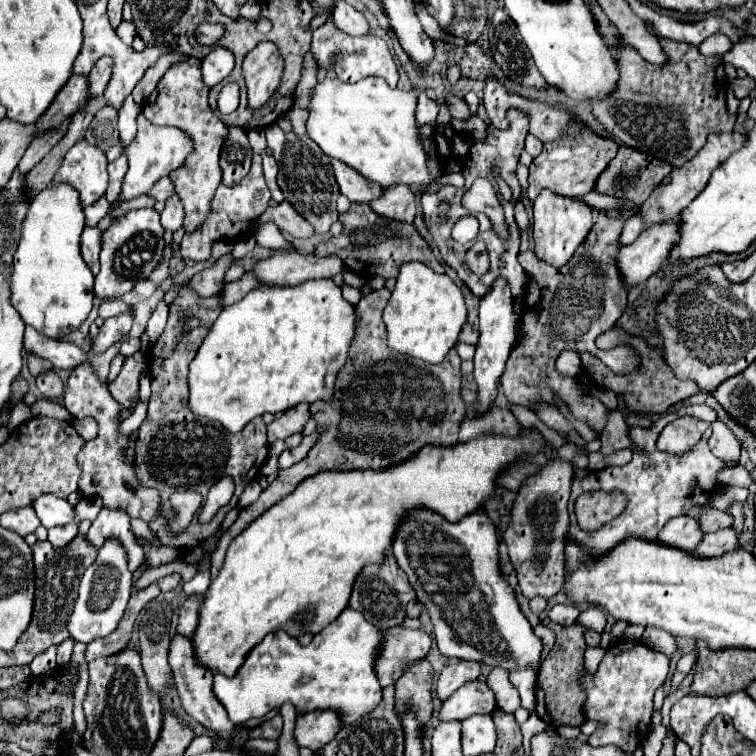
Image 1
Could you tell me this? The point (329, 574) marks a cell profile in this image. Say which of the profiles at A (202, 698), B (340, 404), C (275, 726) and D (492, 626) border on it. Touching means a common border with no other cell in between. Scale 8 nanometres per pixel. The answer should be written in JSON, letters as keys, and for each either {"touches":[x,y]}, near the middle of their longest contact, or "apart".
{"A":{"touches":[195,658]},"B":{"touches":[318,474]},"C":"apart","D":{"touches":[433,511]}}

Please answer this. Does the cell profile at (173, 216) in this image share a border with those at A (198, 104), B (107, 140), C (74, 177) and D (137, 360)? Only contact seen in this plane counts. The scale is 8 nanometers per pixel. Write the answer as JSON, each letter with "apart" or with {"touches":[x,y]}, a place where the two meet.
{"A":{"touches":[182,207]},"B":"apart","C":"apart","D":"apart"}

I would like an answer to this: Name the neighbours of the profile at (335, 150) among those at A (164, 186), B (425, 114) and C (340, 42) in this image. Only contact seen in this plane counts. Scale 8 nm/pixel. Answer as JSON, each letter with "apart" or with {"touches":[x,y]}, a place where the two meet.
{"A":"apart","B":{"touches":[416,109]},"C":{"touches":[368,77]}}

